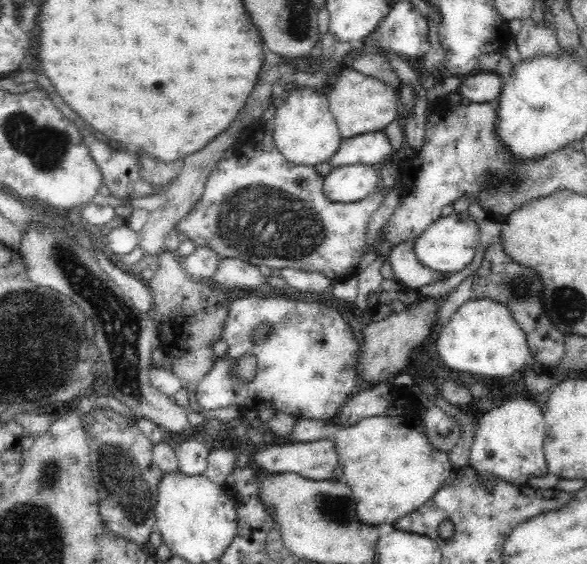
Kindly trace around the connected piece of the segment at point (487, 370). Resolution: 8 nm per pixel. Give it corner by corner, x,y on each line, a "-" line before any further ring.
489,298
465,302
442,327
441,336
437,338
438,354
445,366
453,370
483,378
504,377
523,370
533,355
525,332
509,310

